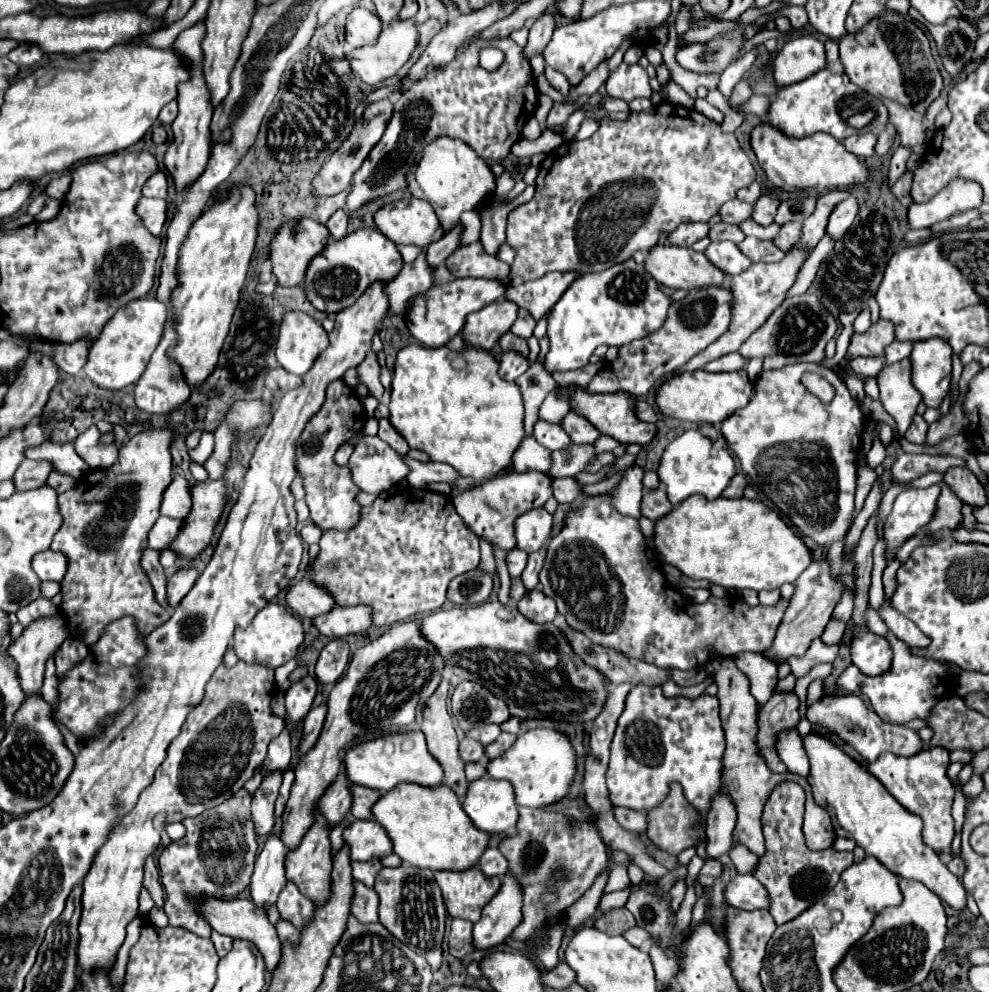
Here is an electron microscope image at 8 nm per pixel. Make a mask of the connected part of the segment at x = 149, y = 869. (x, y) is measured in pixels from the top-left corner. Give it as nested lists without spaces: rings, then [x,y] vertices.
[[[148,857],[148,861],[144,861],[144,887],[148,887],[156,907],[164,905],[164,889],[160,885],[160,871],[158,871],[158,861],[156,857]]]

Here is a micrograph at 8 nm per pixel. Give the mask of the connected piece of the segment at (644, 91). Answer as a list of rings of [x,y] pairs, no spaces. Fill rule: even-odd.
[[[620,63],[616,71],[610,73],[606,81],[606,91],[610,97],[620,97],[624,101],[652,95],[646,69],[640,67],[638,63],[632,63],[632,65]]]

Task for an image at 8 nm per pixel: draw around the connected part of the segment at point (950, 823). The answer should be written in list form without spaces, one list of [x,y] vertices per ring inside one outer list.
[[[926,747],[916,757],[900,757],[892,753],[882,753],[878,761],[868,765],[868,771],[874,777],[880,777],[880,783],[890,791],[890,795],[910,813],[922,817],[924,829],[930,831],[930,847],[936,853],[952,855],[950,843],[954,839],[954,819],[950,815],[954,801],[954,787],[946,775],[950,765],[948,751],[940,747]]]

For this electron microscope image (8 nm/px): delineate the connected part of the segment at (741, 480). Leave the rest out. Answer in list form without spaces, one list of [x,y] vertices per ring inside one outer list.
[[[734,475],[734,479],[730,481],[728,489],[726,489],[722,495],[724,495],[724,497],[728,497],[728,499],[738,499],[738,497],[742,497],[742,495],[744,495],[746,485],[748,485],[748,481],[746,481],[746,477],[744,477],[744,475]]]

